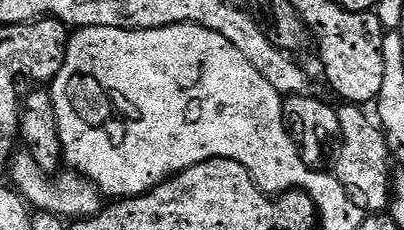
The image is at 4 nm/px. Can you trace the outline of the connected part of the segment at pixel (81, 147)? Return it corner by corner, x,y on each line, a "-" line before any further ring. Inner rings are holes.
194,21
147,28
111,24
77,29
68,39
66,60
50,83
63,153
78,158
82,168
114,196
163,182
193,162
223,151
223,146
228,152
248,154
247,165
265,187
288,186
306,177
308,170
286,125
285,99
247,53
231,37
223,36
228,37

